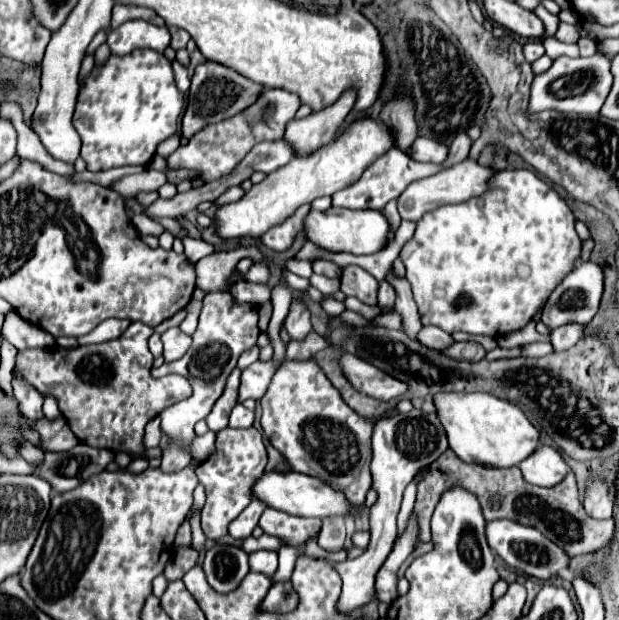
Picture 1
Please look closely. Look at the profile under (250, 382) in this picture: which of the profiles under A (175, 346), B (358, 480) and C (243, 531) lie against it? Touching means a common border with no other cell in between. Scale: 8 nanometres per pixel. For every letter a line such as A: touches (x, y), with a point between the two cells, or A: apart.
A: apart
B: touches (269, 382)
C: apart

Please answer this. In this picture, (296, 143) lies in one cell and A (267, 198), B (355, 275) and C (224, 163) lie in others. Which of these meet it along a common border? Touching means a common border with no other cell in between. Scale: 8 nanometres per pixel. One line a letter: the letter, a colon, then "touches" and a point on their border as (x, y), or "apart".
A: touches (314, 151)
B: apart
C: touches (286, 125)

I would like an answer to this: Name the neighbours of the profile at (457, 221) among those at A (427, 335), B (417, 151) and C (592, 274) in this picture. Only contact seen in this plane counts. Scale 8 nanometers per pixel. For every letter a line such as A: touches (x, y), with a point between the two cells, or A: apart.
A: touches (438, 326)
B: apart
C: touches (556, 287)

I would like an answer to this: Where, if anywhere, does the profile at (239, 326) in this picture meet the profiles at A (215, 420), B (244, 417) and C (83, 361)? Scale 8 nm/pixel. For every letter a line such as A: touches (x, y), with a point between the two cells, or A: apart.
A: touches (220, 395)
B: apart
C: touches (173, 374)

